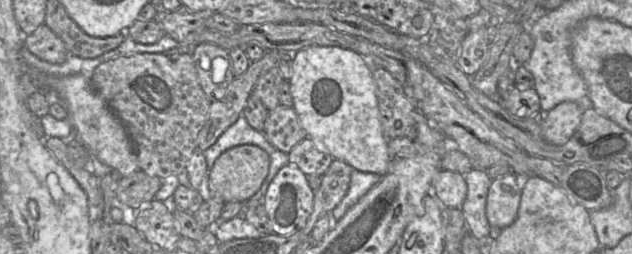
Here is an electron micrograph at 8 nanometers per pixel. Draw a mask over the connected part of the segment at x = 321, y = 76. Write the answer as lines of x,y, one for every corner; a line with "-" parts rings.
312,45
298,50
292,61
289,80
293,109
308,137
325,147
334,159
346,162
363,172
385,175
392,161
388,138
384,135
372,69
361,55
338,46

